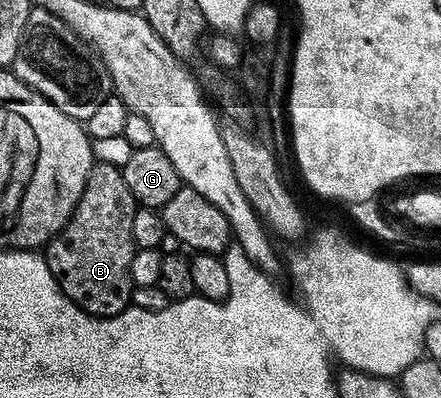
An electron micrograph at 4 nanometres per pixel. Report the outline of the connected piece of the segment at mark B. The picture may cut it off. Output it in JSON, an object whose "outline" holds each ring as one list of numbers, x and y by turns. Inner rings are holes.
{"outline":[[92,163,91,173,67,224,45,245,45,262,57,286,90,316,116,316,132,303,131,263,136,254,133,214,137,205,118,167]]}

